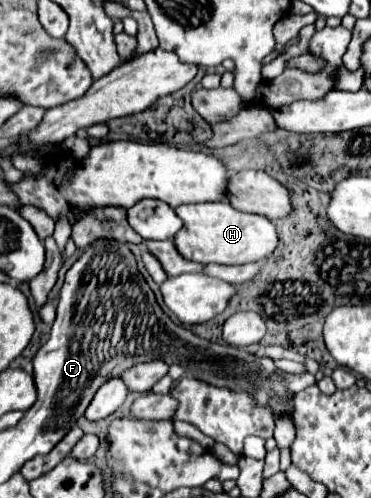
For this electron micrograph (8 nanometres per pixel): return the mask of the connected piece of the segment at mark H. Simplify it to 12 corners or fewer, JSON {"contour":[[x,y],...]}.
{"contour":[[228,201],[176,207],[174,245],[196,263],[242,265],[278,245],[270,219]]}

